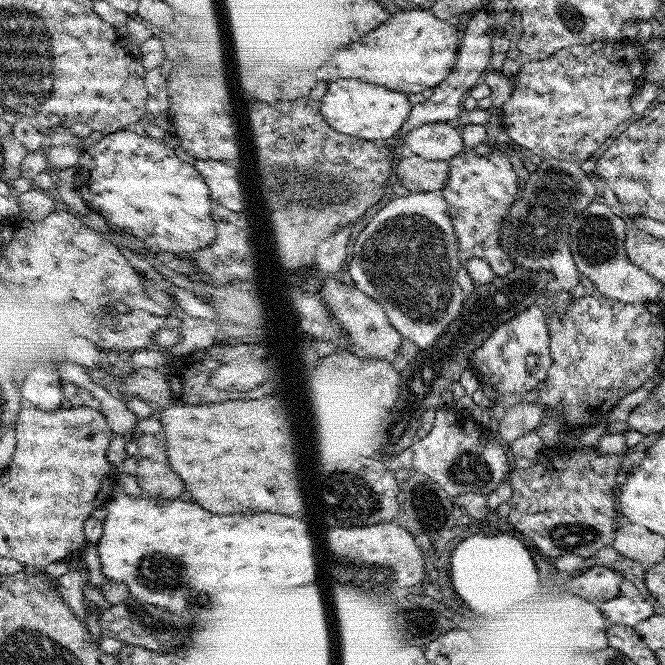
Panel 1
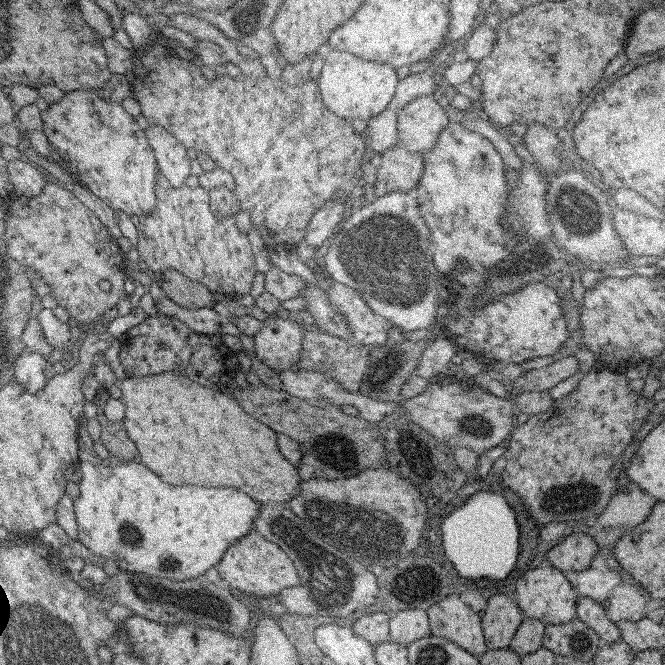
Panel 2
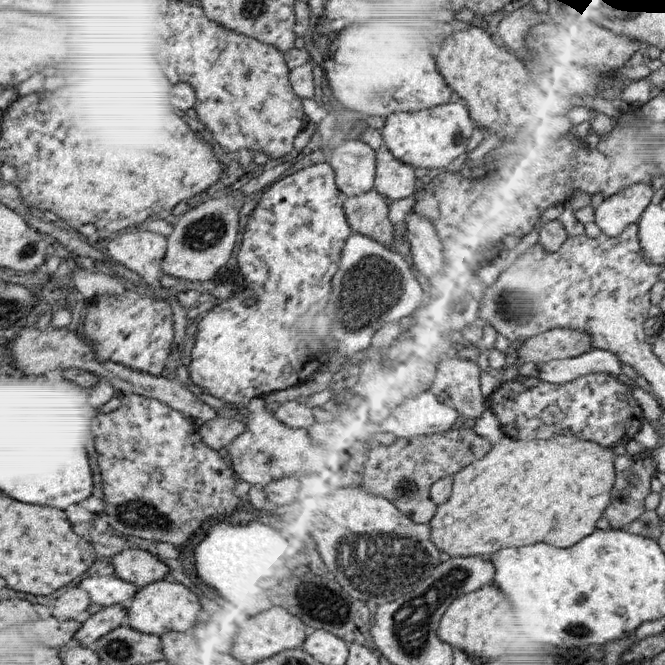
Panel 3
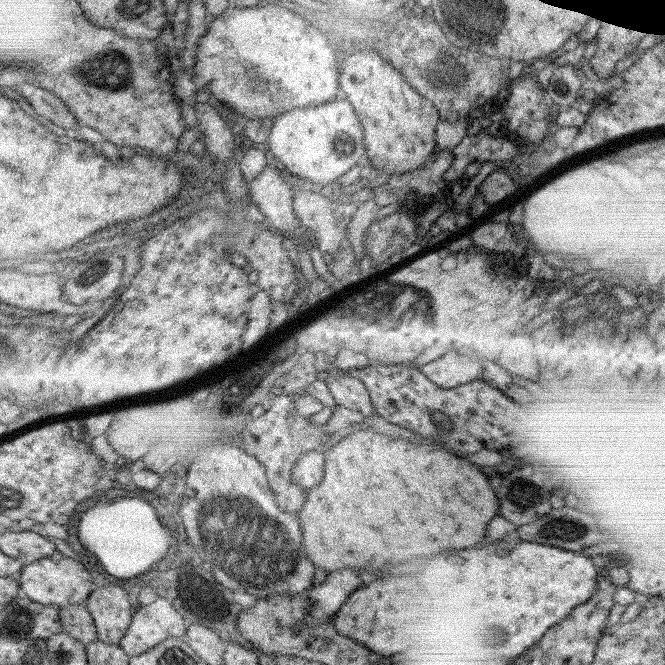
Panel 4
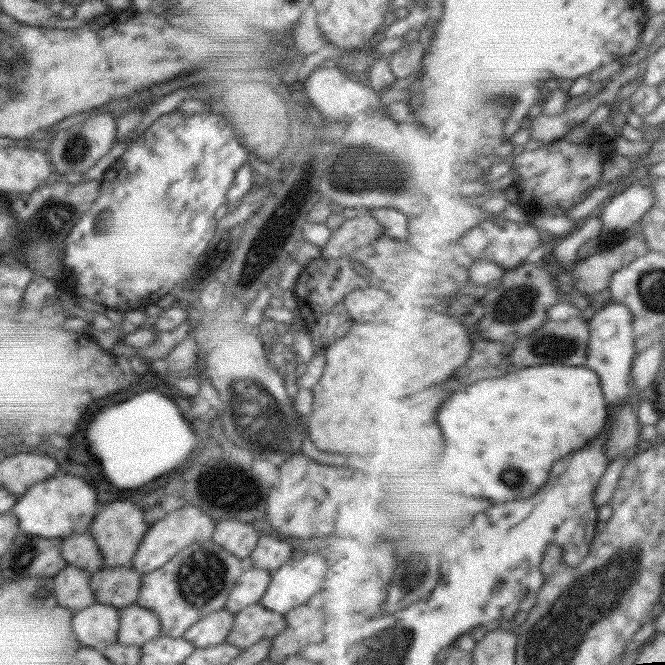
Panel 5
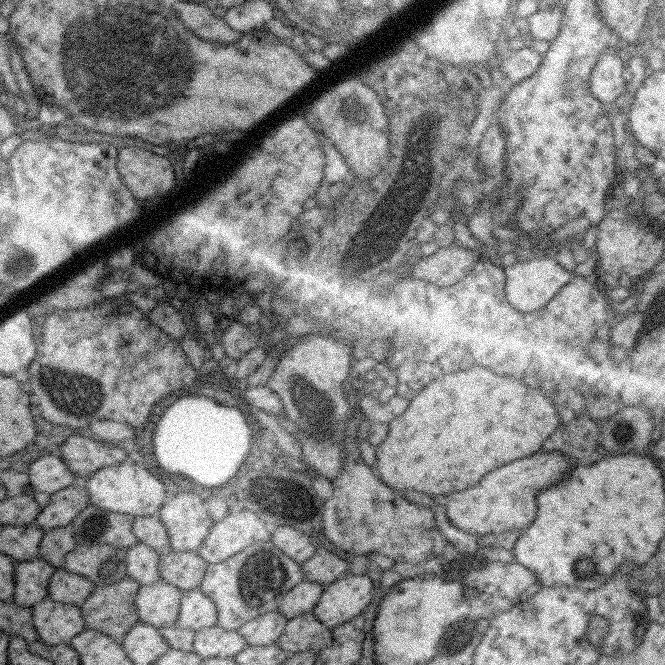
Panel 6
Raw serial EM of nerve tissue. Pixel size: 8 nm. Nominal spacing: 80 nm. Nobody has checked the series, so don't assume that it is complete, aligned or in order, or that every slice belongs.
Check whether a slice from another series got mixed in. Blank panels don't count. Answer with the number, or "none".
none

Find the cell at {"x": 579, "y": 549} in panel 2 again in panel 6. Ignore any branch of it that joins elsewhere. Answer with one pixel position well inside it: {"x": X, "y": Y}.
{"x": 86, "y": 456}

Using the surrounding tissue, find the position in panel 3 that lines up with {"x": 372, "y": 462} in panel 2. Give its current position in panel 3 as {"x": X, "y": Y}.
{"x": 375, "y": 492}

